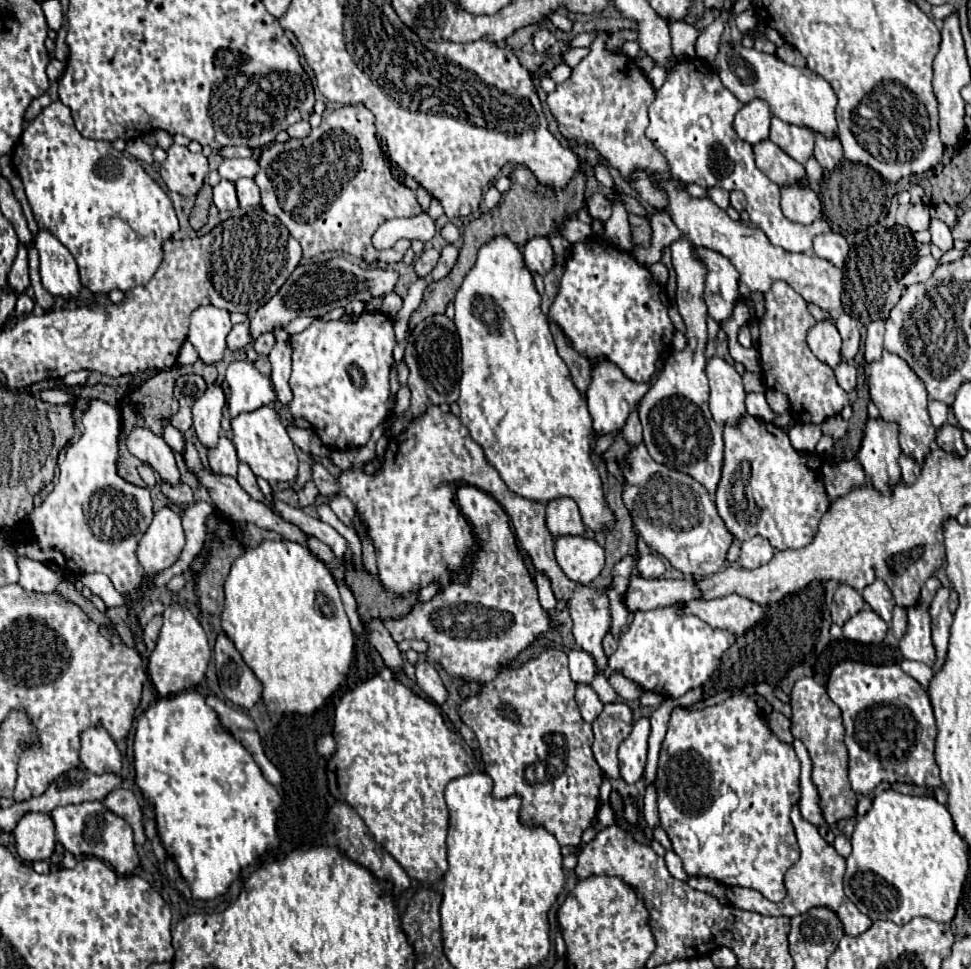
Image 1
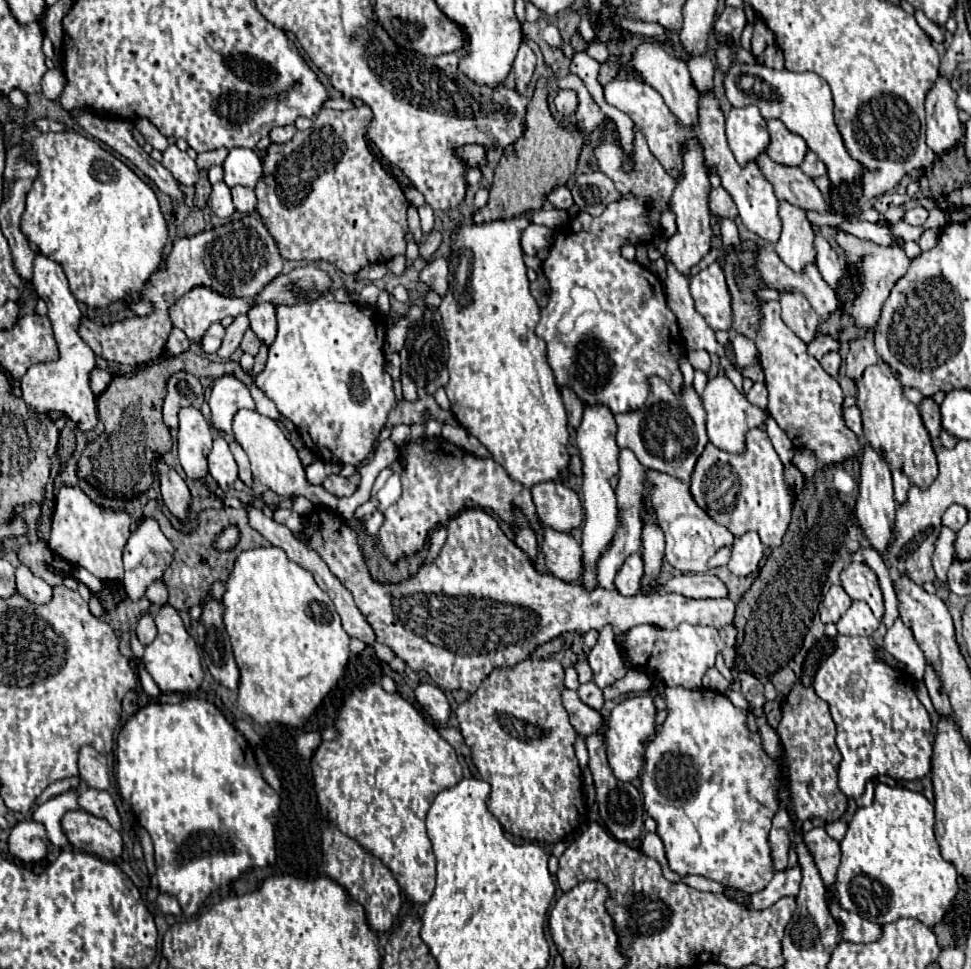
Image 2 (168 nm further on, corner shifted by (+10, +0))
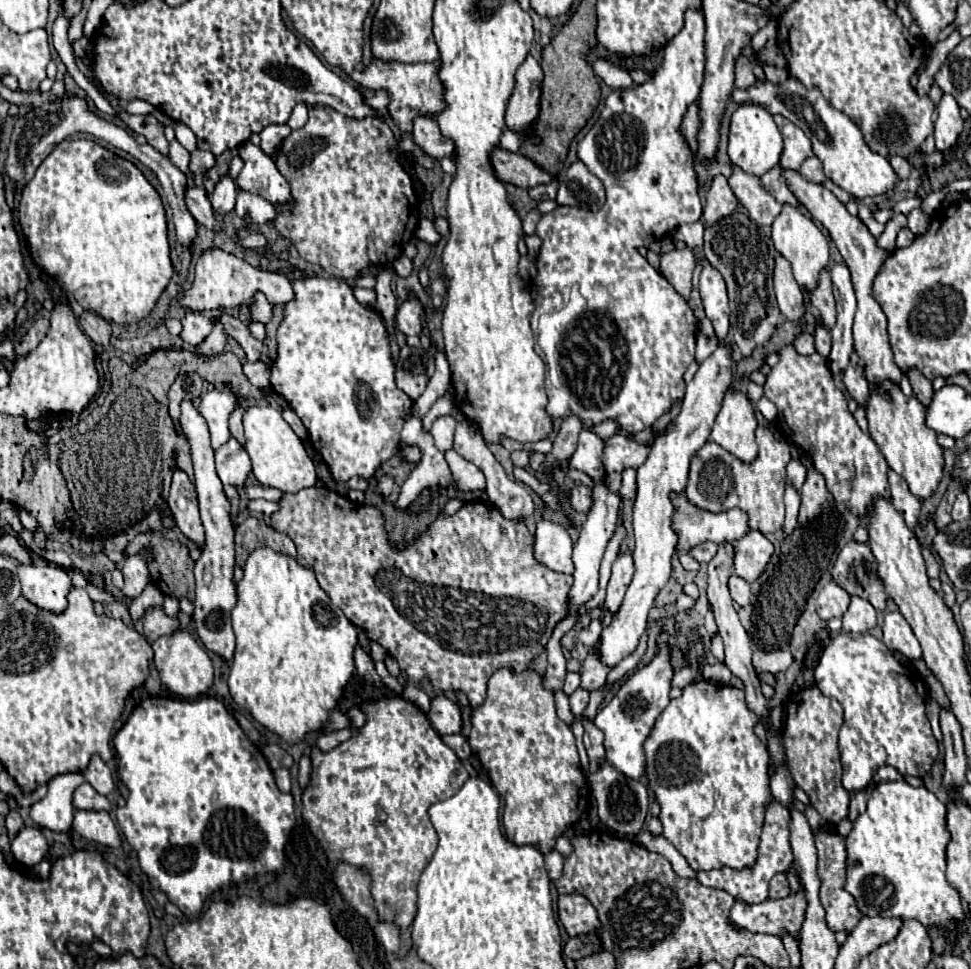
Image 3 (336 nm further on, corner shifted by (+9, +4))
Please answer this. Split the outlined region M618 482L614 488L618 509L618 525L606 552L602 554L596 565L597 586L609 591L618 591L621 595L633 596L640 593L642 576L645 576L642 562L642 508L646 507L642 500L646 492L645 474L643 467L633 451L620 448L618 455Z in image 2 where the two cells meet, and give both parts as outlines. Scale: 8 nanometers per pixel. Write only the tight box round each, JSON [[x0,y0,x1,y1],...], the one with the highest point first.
[[596,448,646,591],[614,554,645,595]]

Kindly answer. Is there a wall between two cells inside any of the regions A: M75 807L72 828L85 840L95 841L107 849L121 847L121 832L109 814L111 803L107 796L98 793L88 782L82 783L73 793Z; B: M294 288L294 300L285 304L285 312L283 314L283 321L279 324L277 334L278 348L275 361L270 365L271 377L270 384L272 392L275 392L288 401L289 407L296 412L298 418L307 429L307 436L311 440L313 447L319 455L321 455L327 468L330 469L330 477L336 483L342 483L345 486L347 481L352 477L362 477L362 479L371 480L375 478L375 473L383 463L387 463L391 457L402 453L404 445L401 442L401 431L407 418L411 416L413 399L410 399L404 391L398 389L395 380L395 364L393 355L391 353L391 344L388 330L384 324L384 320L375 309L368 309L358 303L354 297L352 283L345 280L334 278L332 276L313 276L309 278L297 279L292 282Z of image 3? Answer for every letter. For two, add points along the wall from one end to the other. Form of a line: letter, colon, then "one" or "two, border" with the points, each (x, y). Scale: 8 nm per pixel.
A: two, border (75, 810), (93, 809), (108, 811)
B: one

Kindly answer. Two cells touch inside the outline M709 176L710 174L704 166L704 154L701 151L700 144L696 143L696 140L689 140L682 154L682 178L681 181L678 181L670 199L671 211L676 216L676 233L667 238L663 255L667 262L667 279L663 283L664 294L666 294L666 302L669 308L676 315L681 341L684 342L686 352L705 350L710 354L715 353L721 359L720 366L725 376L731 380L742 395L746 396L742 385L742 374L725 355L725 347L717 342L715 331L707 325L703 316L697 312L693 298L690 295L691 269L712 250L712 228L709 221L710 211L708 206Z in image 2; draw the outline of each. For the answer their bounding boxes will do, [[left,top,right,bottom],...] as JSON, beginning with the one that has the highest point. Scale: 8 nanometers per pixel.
[[664,140,712,280],[663,262,746,396]]

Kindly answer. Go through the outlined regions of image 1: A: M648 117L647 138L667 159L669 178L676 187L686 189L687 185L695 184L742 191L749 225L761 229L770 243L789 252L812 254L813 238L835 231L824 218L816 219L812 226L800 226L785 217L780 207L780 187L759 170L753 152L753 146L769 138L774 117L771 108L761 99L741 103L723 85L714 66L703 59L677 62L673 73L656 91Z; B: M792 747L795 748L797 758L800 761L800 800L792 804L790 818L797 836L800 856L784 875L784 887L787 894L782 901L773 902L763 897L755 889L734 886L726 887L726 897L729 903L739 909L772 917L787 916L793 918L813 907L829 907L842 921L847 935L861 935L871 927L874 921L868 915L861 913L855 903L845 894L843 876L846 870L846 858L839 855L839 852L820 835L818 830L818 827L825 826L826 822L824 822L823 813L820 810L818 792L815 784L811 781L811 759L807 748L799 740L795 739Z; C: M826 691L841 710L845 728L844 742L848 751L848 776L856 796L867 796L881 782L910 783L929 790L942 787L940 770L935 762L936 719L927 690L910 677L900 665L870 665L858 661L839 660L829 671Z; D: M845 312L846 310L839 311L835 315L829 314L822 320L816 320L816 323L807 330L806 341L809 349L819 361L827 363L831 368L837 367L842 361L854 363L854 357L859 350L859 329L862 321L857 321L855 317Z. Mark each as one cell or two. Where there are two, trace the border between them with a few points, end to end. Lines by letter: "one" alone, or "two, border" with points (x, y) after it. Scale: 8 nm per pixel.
A: two, border (744, 104), (735, 113), (732, 126), (736, 134), (752, 146)
B: two, border (797, 801), (800, 815), (818, 826)
C: one
D: two, border (835, 315), (833, 320), (840, 335), (839, 357), (842, 360)

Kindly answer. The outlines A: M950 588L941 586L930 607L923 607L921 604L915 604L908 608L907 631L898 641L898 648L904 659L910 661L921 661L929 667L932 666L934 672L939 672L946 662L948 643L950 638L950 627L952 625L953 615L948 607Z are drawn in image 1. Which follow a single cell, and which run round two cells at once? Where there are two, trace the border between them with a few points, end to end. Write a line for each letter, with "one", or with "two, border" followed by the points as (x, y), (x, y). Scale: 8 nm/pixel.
A: two, border (928, 607), (930, 637), (935, 654), (932, 665)

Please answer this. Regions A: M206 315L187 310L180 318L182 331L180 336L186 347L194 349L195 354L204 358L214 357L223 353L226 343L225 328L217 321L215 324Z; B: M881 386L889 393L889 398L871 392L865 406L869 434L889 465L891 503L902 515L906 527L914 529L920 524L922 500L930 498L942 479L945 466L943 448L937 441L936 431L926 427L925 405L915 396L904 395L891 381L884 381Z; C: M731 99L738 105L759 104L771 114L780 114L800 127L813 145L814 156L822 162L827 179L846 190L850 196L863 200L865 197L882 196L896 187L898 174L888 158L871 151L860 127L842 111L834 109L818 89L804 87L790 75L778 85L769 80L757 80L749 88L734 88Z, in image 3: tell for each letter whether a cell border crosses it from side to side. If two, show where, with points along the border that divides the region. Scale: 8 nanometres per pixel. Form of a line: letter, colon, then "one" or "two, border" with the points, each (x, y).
A: two, border (215, 324), (209, 333), (193, 348)
B: two, border (889, 470), (891, 469), (896, 472), (905, 481), (907, 487), (921, 500)
C: one

